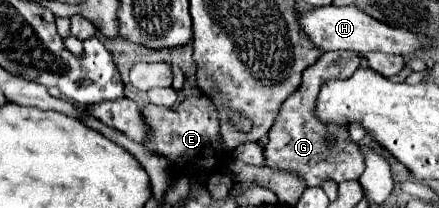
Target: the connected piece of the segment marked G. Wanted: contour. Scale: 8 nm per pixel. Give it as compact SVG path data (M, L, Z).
M325 52L325 54L321 54L321 58L315 64L311 64L303 72L301 86L283 102L277 120L275 120L273 128L269 130L269 140L265 144L265 164L267 166L279 168L279 170L293 170L293 172L301 174L305 178L307 186L319 186L321 180L325 180L325 178L331 178L335 182L359 180L359 176L365 172L365 158L363 158L359 146L349 142L347 128L345 126L335 126L331 130L331 126L323 126L315 118L315 98L319 94L319 86L327 80L333 80L333 78L349 78L359 66L361 66L361 56L355 54L355 52Z

